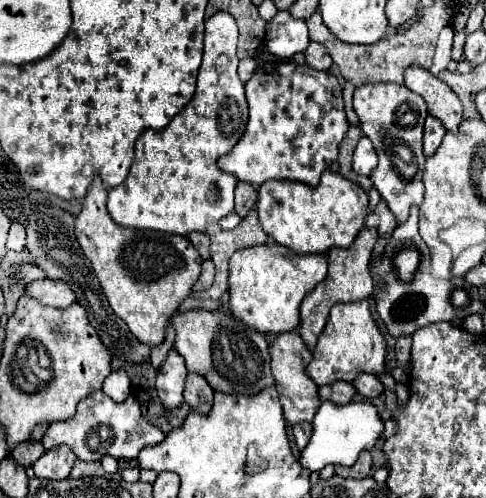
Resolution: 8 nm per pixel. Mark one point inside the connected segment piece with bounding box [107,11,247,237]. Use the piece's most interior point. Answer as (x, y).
(174, 186)

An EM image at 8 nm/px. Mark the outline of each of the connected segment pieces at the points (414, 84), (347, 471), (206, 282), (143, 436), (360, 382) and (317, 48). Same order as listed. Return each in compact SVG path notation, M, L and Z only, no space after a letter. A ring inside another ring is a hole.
M411 65L405 71L405 87L413 89L425 99L429 115L441 119L447 131L457 131L459 123L463 121L461 101L441 79L419 65Z
M365 451L365 455L361 455L361 459L357 459L357 463L353 467L335 467L335 473L339 477L351 477L351 479L363 479L371 473L371 455Z
M203 260L202 270L197 283L192 287L192 292L200 293L208 289L213 283L215 276L215 267L211 260Z
M91 395L89 399L81 399L77 405L77 413L71 419L51 423L41 439L45 449L53 449L57 445L67 445L81 461L101 461L103 455L111 457L137 457L145 445L157 445L165 439L165 433L143 419L139 403L135 397L129 397L125 403L115 403L107 395Z
M361 373L359 379L353 381L353 385L357 387L357 391L361 395L365 395L367 399L373 399L373 397L379 397L383 393L383 383L379 381L377 375L371 375L371 373Z
M309 43L309 47L305 49L305 59L309 67L319 71L327 71L333 63L331 55L325 51L325 47L321 47L321 43Z

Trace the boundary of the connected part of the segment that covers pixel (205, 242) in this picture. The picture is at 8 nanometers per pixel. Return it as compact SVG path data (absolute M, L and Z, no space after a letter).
M189 235L189 241L195 245L195 249L201 253L203 259L211 259L211 251L209 251L209 235Z

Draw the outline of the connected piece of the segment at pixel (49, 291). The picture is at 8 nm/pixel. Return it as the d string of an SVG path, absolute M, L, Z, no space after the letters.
M39 279L29 283L29 287L25 289L31 297L35 297L37 301L49 305L49 307L57 307L57 309L67 309L69 305L77 303L77 295L73 293L71 285L65 281L53 281L53 279Z

